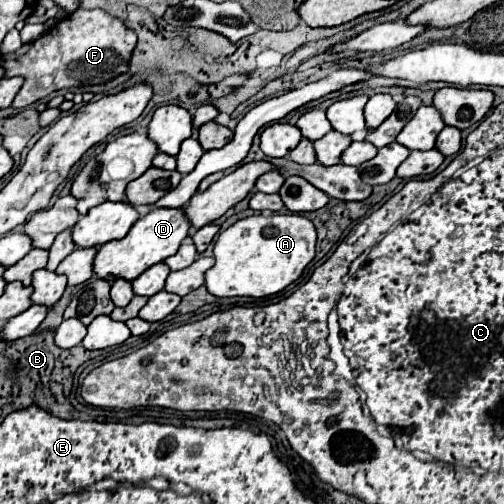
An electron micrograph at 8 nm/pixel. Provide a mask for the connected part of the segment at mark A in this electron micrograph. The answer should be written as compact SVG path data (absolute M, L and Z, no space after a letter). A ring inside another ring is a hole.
M253 214L237 220L217 236L215 264L205 272L205 286L211 294L265 298L295 282L305 266L315 258L317 232L309 218L301 214Z

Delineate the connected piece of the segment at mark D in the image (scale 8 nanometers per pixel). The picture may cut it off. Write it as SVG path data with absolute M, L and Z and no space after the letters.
M153 208L149 214L145 214L141 220L133 224L133 228L127 232L125 238L111 240L109 244L99 248L95 258L97 278L105 278L109 282L113 282L115 278L127 278L127 280L137 278L149 266L175 254L181 242L187 238L189 228L191 220L187 218L183 208Z

